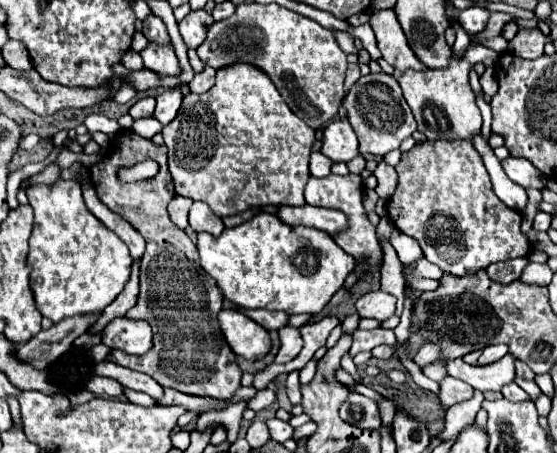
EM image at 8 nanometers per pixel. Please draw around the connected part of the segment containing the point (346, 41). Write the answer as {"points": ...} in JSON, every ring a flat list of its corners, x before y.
{"points":[[332,29,332,33,334,33,334,37,336,37,340,49,344,49,346,53,358,53,358,49,354,47,352,35,348,35,348,33,344,33,344,31,338,31,338,29]]}

